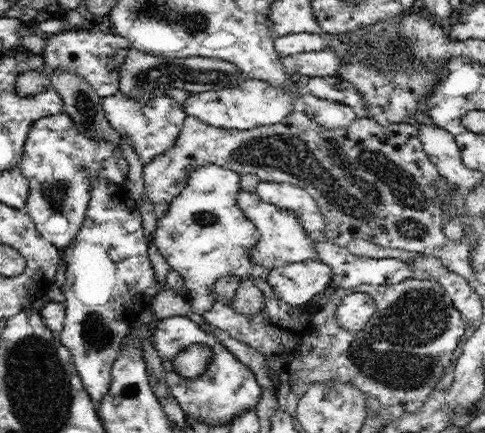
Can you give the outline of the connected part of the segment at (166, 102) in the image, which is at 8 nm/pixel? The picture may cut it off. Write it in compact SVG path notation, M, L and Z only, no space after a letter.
M119 91L112 96L103 97L102 106L106 111L109 123L123 138L127 138L127 141L133 146L132 150L136 152L140 162L144 165L166 154L166 150L174 146L187 118L183 105L166 94L149 98L149 101L136 101L134 97Z

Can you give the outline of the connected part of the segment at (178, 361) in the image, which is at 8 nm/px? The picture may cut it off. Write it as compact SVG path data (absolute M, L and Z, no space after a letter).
M196 344L183 349L172 360L174 371L182 378L189 378L190 380L206 373L213 358L213 351L210 347Z

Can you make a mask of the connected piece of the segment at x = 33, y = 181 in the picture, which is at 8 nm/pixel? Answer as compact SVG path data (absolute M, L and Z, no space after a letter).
M65 112L39 118L33 126L30 126L19 167L29 182L29 194L25 200L24 210L36 225L42 238L49 240L59 251L63 251L75 239L83 225L91 193L88 174L122 185L129 171L129 164L120 148L105 140L90 140L78 130Z

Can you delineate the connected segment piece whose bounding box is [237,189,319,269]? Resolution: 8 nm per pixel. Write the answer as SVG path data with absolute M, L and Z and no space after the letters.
M240 189L237 196L238 208L250 222L254 223L258 232L261 232L257 245L249 252L251 262L264 268L276 268L299 263L302 261L318 259L314 250L314 243L307 237L305 230L297 216L289 210L282 210L274 204L264 202L256 192L248 192Z

